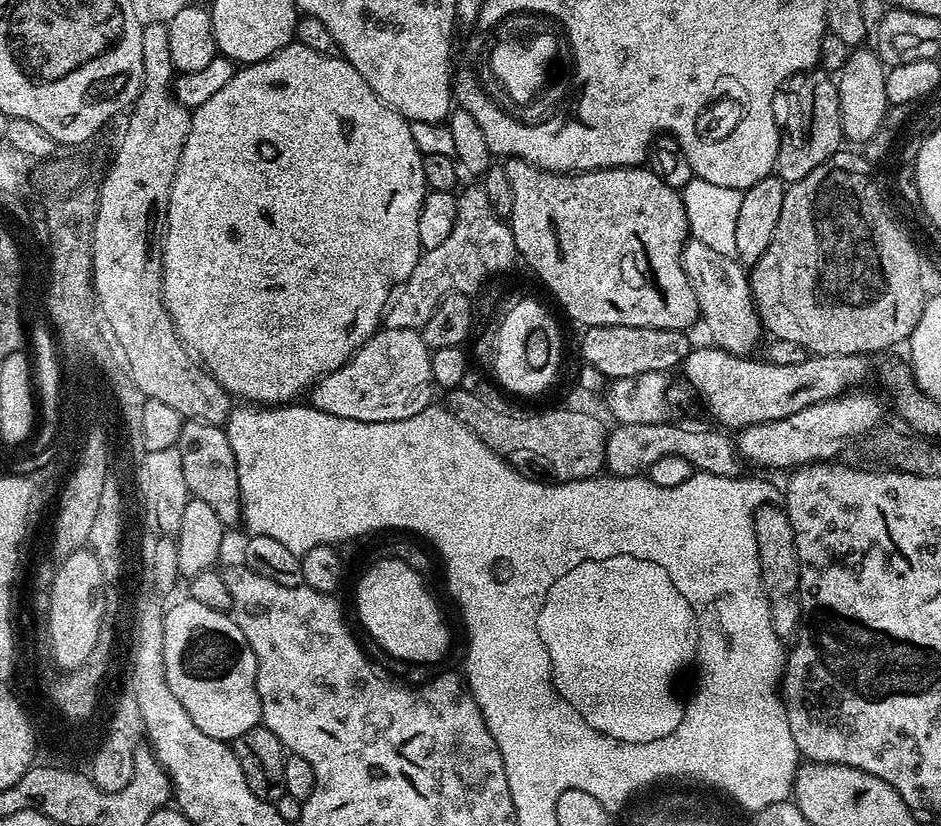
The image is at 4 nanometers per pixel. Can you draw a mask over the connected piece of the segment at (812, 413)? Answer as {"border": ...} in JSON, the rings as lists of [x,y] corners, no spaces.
{"border":[[[864,390],[845,392],[833,400],[823,400],[790,418],[774,422],[751,424],[735,433],[734,443],[741,461],[757,464],[760,468],[788,468],[795,470],[806,464],[828,462],[836,456],[859,432],[867,428],[876,430],[884,420],[884,404],[876,396]]]}

